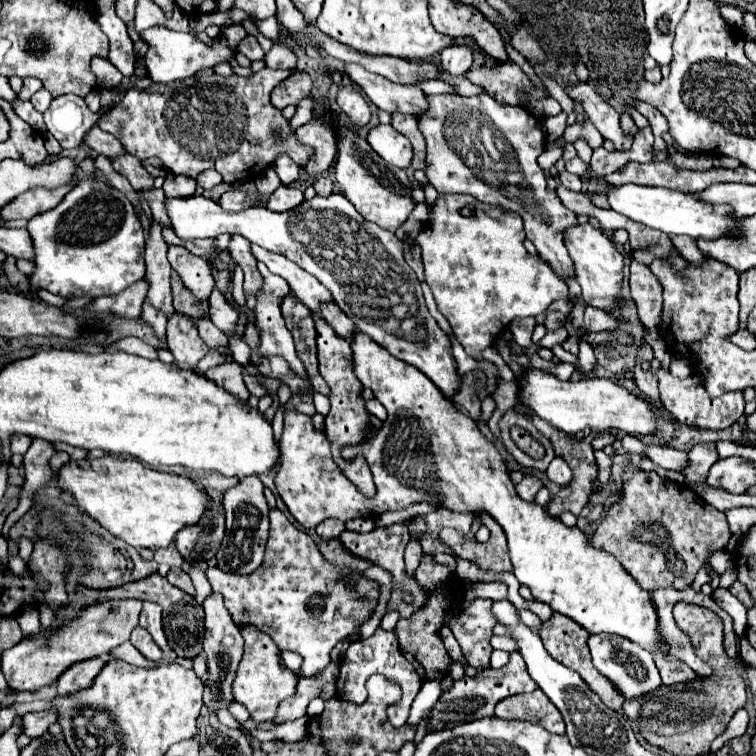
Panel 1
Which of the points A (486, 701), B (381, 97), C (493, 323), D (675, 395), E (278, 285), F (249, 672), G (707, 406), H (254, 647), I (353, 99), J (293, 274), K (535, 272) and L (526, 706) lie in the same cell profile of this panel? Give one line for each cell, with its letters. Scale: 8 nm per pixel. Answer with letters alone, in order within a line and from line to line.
A
B
C K
D G
E
F H
I
J
L

